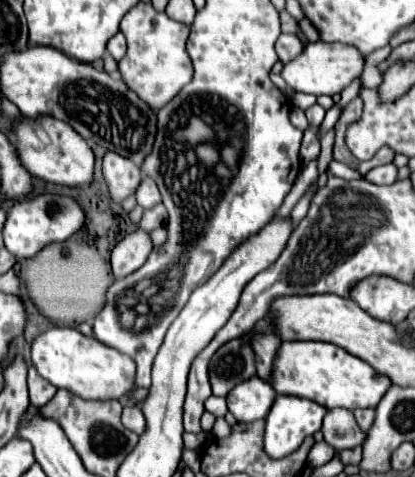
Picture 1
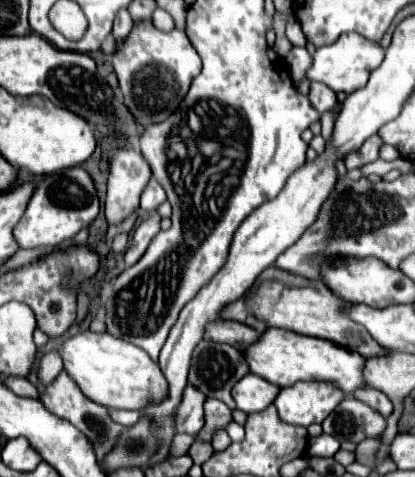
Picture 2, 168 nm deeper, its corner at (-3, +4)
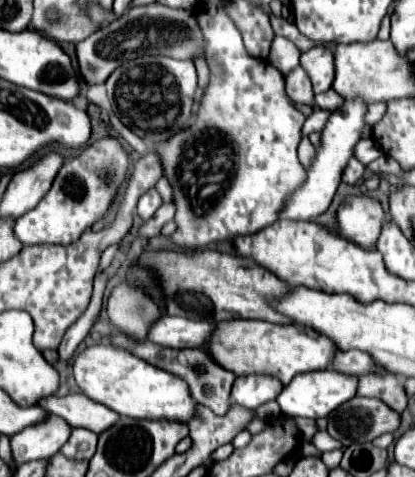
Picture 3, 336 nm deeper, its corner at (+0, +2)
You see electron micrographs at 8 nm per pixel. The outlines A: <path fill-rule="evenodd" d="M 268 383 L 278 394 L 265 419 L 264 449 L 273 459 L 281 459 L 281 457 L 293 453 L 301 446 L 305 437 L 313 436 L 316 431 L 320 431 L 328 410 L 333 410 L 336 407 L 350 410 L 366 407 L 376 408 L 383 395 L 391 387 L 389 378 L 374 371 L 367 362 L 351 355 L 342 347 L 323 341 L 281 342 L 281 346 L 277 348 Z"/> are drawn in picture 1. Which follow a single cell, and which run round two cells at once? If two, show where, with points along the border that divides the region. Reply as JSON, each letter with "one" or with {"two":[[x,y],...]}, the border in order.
{"A":{"two":[[278,394],[293,394],[308,398],[328,409]]}}

